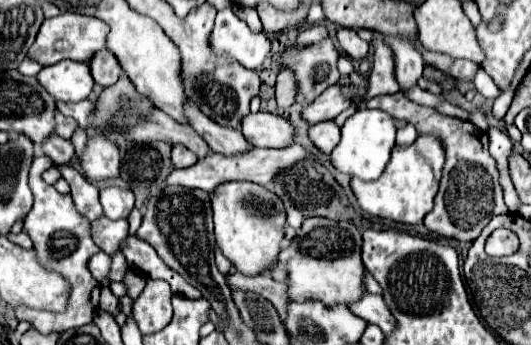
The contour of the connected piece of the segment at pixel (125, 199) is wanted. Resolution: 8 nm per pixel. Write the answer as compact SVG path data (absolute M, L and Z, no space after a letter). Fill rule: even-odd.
M109 185L109 187L101 187L101 205L103 205L103 213L109 219L121 219L127 217L129 211L133 209L135 203L135 195L131 189L123 189L119 185Z

